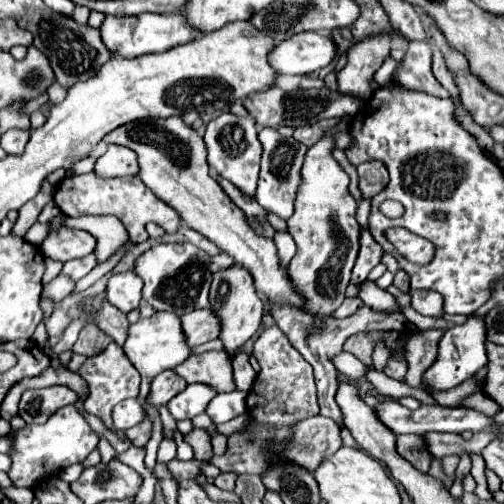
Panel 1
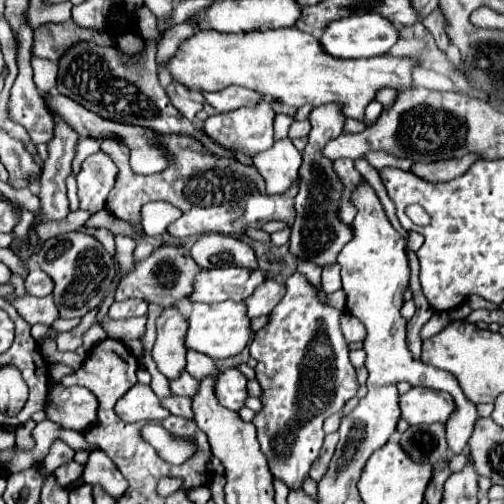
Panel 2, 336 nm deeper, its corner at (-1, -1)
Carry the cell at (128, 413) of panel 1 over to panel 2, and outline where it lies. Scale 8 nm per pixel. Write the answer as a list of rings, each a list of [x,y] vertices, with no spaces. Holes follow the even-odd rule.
[[[136,383],[124,397],[118,399],[114,409],[122,421],[136,423],[136,421],[162,421],[170,413],[160,405],[160,399],[152,391],[150,385]]]

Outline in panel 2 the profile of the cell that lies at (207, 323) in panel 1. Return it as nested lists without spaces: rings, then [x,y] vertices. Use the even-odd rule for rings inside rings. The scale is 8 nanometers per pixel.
[[[264,281],[250,297],[246,297],[246,315],[250,319],[260,317],[260,315],[270,315],[274,305],[284,297],[284,285],[276,281]]]

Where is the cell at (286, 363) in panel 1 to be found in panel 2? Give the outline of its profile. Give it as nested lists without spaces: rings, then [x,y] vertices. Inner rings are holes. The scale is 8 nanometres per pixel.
[[[294,273],[286,281],[286,295],[270,313],[268,325],[262,327],[254,335],[254,341],[250,343],[250,355],[258,361],[256,379],[262,387],[262,395],[260,395],[262,409],[252,419],[252,425],[258,431],[258,443],[268,459],[272,477],[286,483],[290,491],[302,489],[302,483],[306,481],[312,463],[320,455],[324,443],[324,431],[322,431],[324,421],[330,415],[342,411],[344,403],[352,399],[358,391],[356,373],[348,359],[348,345],[340,333],[342,313],[344,311],[340,309],[324,305],[316,297],[316,291],[308,283],[308,279],[302,273]]]

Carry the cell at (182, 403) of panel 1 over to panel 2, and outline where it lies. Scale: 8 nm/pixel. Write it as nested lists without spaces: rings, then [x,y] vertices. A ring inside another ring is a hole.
[[[226,369],[214,385],[214,395],[220,405],[238,411],[244,407],[246,399],[246,377],[236,369]]]

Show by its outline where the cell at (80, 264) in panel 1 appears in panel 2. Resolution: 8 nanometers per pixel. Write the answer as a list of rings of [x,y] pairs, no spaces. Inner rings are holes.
[[[34,267],[30,271],[24,285],[26,285],[26,291],[30,295],[34,295],[34,297],[46,297],[46,295],[50,295],[54,291],[54,283],[50,281],[50,275],[42,273],[38,267]]]

